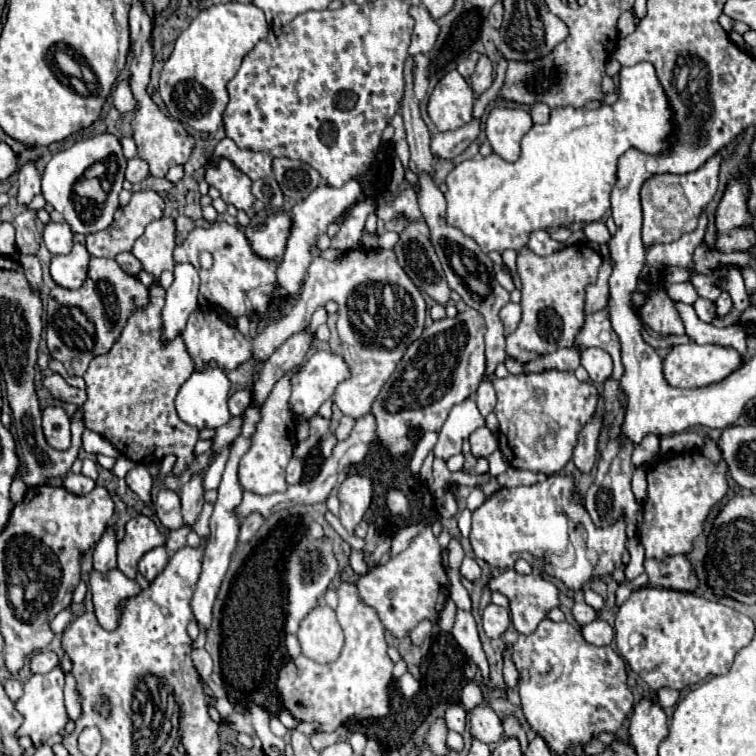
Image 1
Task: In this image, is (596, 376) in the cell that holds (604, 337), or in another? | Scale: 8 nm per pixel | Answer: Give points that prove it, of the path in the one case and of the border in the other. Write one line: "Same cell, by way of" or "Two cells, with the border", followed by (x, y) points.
Two cells, with the border (580, 351), (590, 349), (591, 347), (598, 347), (607, 351), (611, 356), (613, 364), (611, 378)

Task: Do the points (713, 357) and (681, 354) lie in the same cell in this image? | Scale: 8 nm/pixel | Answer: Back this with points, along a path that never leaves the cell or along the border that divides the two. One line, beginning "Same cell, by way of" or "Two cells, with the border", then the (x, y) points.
Same cell, by way of (713, 359)

